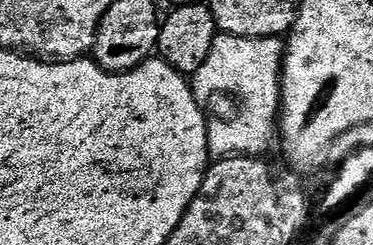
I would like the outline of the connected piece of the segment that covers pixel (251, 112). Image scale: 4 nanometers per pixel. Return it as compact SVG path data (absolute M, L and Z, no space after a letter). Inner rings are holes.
M218 33L207 61L191 76L193 95L207 116L209 154L261 157L279 135L281 68L286 44L280 38L252 39Z

